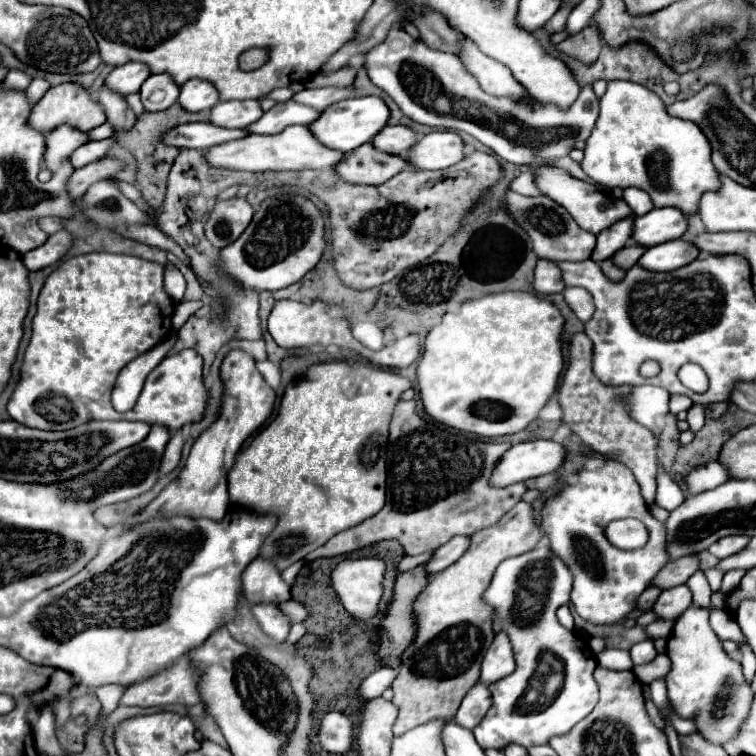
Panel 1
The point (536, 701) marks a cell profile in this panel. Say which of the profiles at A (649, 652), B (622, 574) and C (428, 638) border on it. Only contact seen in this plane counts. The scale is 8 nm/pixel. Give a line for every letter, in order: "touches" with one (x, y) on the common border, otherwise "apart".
A: apart
B: touches (567, 565)
C: touches (492, 579)

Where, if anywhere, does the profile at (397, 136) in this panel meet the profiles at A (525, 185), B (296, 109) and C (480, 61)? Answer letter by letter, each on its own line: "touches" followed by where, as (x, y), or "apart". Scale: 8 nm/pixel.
A: apart
B: apart
C: apart

